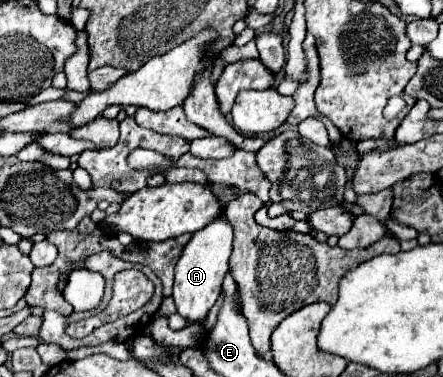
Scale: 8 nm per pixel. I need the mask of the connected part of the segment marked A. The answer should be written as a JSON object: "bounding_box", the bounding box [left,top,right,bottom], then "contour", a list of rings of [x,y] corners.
{"bounding_box":[174,216,232,322],"contour":[[[220,216],[214,224],[192,234],[192,240],[186,244],[178,264],[176,264],[176,282],[174,282],[174,304],[182,318],[188,322],[204,322],[210,308],[216,304],[222,280],[228,272],[228,258],[232,252],[232,232],[226,224],[226,218]]]}

